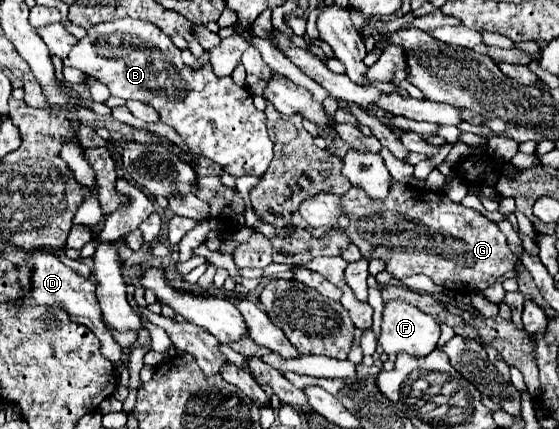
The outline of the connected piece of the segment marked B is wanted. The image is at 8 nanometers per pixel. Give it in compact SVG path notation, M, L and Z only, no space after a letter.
M123 18L91 26L87 30L87 36L75 44L75 48L69 52L63 64L79 68L85 74L97 78L109 88L111 96L119 96L125 100L139 100L153 106L161 114L161 122L171 126L191 150L197 150L205 158L211 158L225 172L233 176L263 174L263 170L267 170L273 158L273 142L267 134L265 114L253 106L253 96L249 94L249 90L239 88L229 76L217 78L209 64L197 72L187 68L181 62L181 50L169 40L167 34L163 34L157 26L151 26L151 22Z

